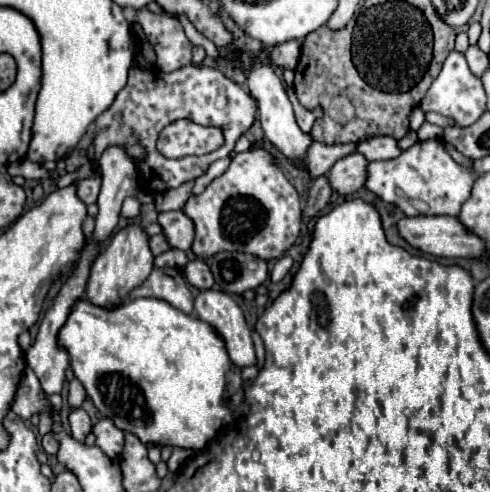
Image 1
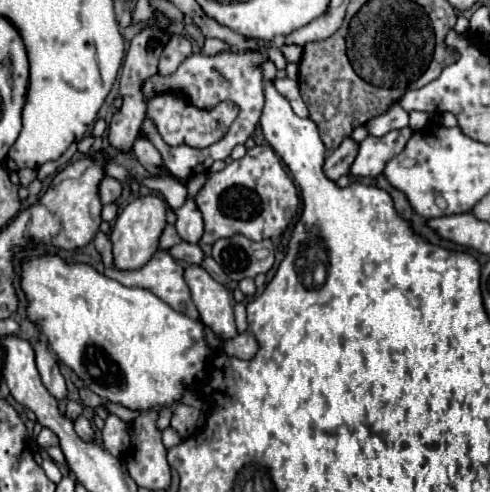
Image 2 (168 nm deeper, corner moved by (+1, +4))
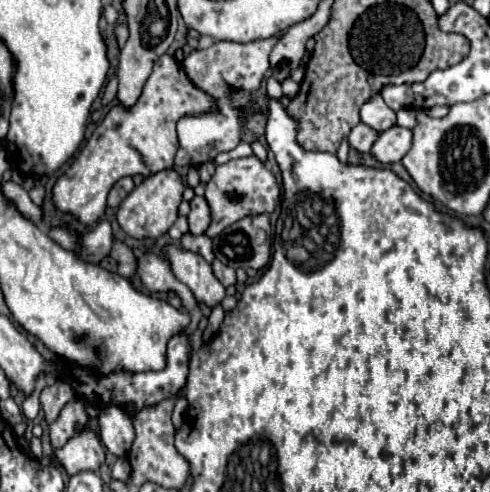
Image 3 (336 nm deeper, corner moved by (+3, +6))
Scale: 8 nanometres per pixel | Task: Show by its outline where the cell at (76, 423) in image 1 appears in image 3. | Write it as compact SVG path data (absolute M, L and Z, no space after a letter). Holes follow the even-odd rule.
M82 430L78 436L70 438L64 448L54 450L54 454L68 472L68 476L76 476L86 470L98 472L106 458L102 444L92 430Z

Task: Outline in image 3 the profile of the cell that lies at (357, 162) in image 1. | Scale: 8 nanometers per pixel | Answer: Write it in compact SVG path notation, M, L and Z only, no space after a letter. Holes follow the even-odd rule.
M392 126L380 134L376 146L372 146L372 154L382 164L392 164L392 162L400 162L410 148L412 148L412 130Z

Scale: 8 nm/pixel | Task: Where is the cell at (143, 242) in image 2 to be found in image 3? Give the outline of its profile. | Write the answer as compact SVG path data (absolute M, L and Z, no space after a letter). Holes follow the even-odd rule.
M160 170L156 174L150 174L148 178L144 178L144 182L140 186L136 186L132 190L132 194L128 194L128 198L120 204L116 218L120 228L130 234L132 238L158 238L162 234L168 232L168 228L176 222L178 218L178 206L182 202L182 194L184 194L184 180L182 176L174 170Z

